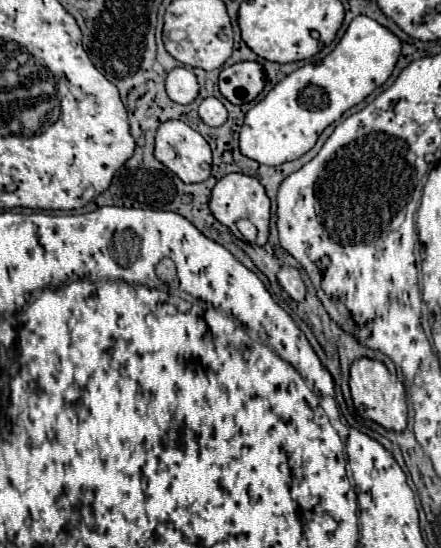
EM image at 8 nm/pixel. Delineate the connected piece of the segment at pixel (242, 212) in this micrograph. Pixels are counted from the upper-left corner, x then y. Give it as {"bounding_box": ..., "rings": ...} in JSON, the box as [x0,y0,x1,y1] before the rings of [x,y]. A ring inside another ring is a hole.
{"bounding_box":[210,174,270,246],"rings":[[[226,174],[224,178],[220,178],[220,180],[216,182],[216,186],[212,188],[210,210],[212,210],[214,218],[216,218],[220,224],[228,226],[230,232],[232,232],[236,238],[240,238],[240,240],[244,240],[244,236],[238,232],[236,222],[242,220],[242,218],[250,220],[250,222],[258,228],[256,244],[258,244],[258,246],[266,244],[266,240],[268,240],[268,224],[270,224],[270,200],[268,200],[268,196],[266,196],[266,192],[264,192],[264,186],[262,186],[256,178],[246,176],[246,174]]]}

